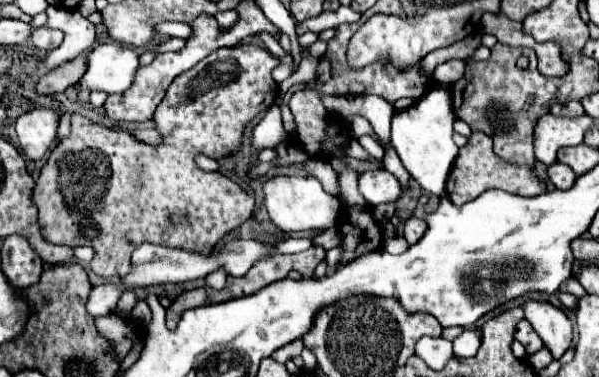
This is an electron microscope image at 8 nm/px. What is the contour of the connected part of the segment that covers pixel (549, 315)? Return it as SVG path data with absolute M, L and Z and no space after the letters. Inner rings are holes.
M525 301L523 305L525 319L543 339L545 347L555 359L559 359L571 347L571 321L561 307L551 305L549 301Z

